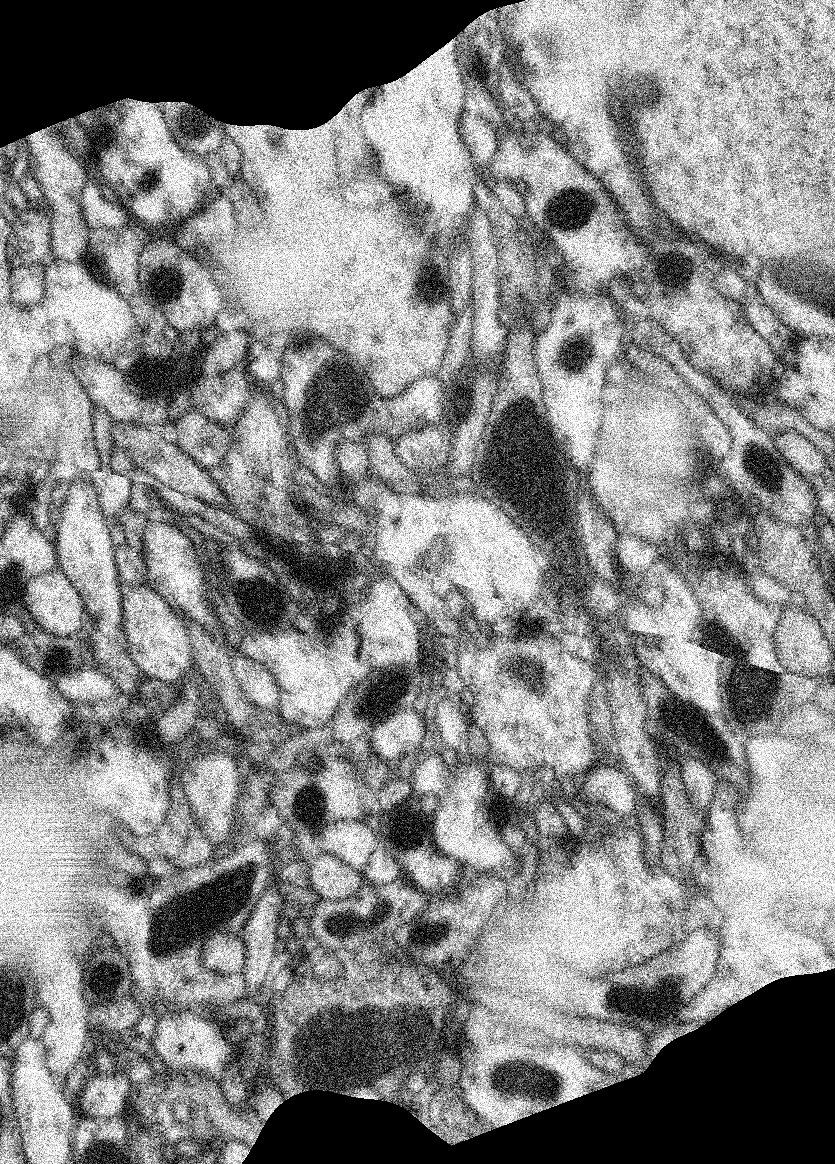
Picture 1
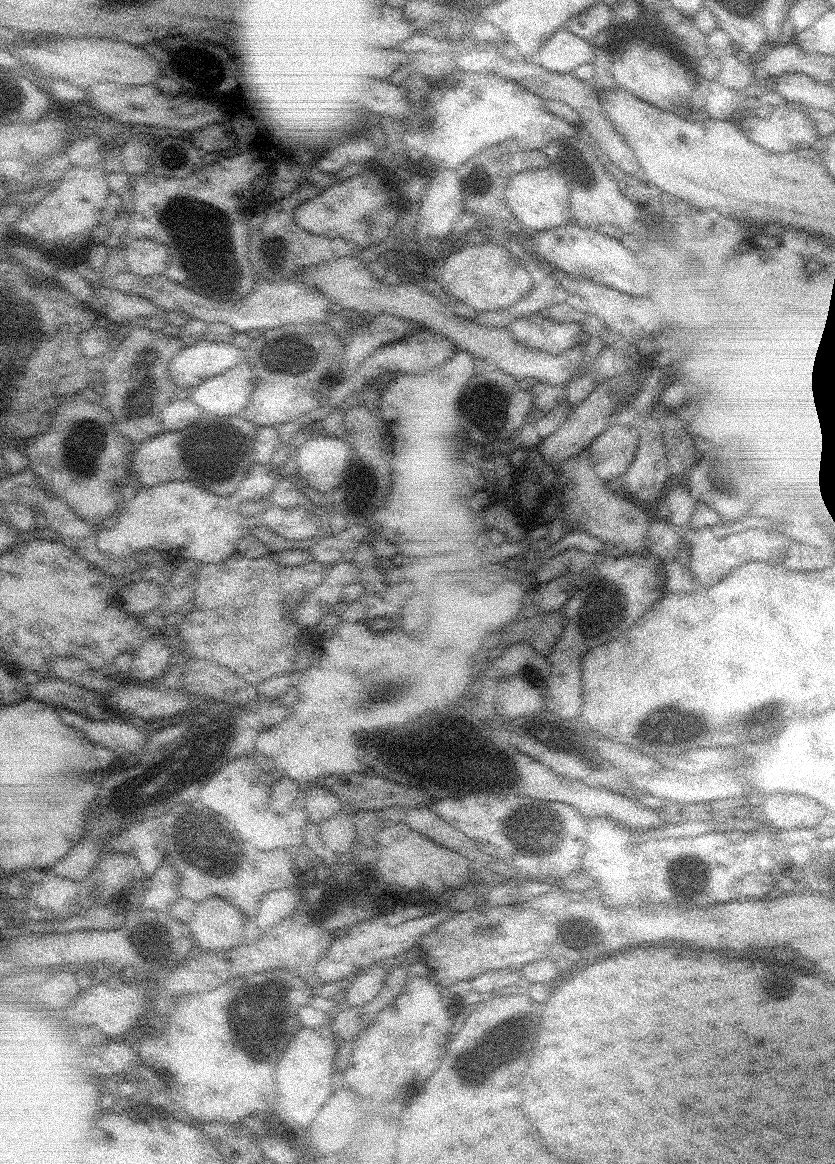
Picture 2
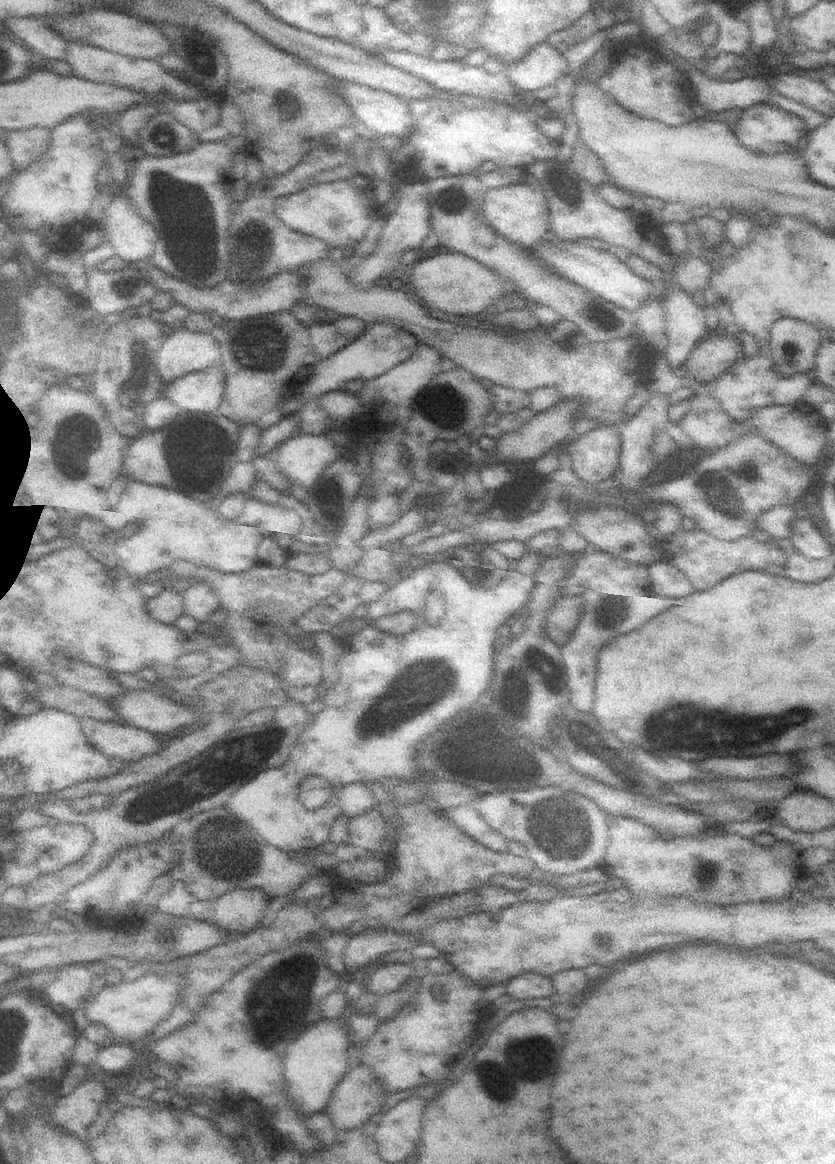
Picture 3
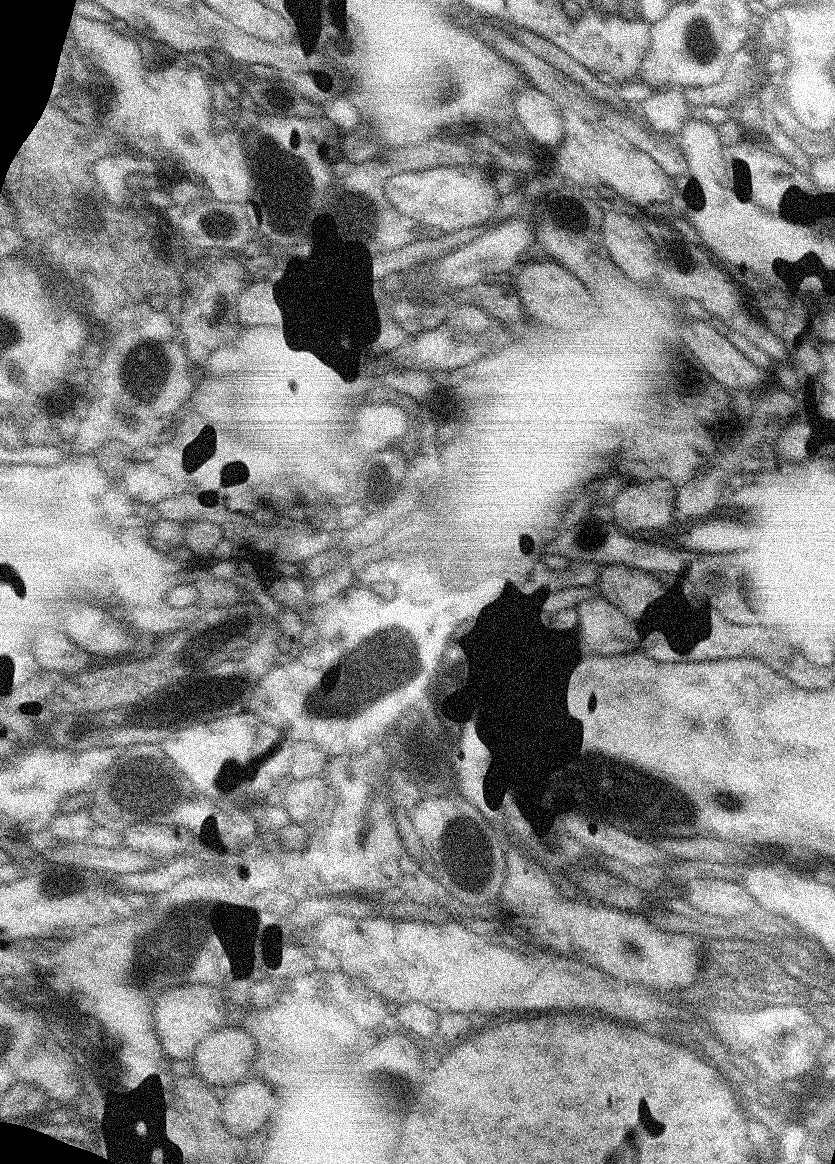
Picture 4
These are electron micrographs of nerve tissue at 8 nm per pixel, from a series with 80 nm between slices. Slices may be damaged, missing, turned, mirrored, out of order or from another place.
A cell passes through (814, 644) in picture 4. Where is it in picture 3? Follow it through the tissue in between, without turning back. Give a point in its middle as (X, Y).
(806, 538)

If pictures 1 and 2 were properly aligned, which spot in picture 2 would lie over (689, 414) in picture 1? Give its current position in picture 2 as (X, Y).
(430, 899)

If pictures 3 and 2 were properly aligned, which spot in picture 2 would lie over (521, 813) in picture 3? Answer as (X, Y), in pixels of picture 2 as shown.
(494, 817)

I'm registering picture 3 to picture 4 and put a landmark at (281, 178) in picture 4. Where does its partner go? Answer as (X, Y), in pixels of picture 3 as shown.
(179, 217)

